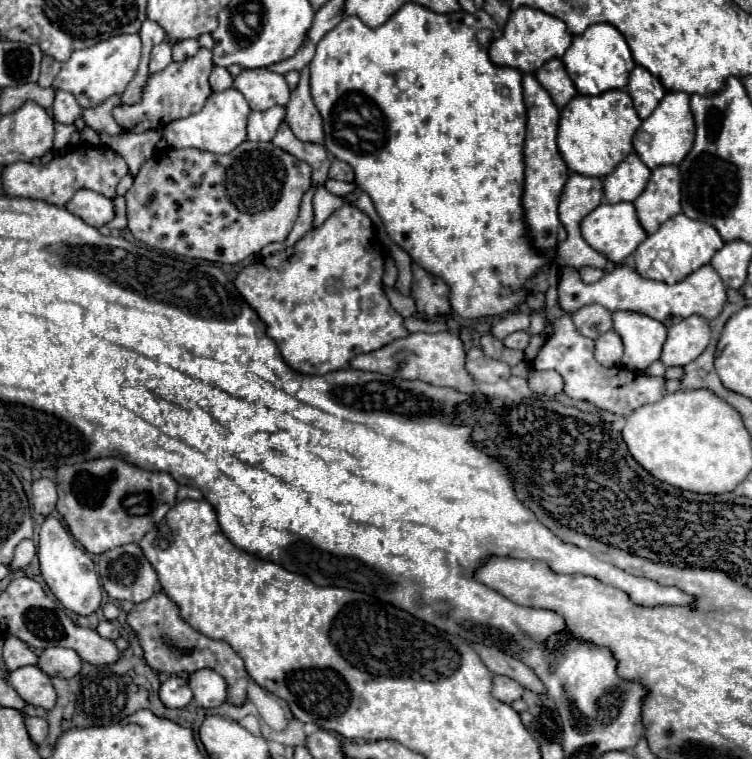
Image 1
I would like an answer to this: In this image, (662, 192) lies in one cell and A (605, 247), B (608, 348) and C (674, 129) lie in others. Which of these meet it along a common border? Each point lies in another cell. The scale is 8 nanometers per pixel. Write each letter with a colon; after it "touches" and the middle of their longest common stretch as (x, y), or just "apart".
A: touches (639, 219)
B: apart
C: touches (664, 165)

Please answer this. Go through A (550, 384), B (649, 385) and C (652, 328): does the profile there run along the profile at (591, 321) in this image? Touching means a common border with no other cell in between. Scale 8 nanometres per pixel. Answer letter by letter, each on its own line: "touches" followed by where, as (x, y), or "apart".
A: apart
B: touches (579, 330)
C: touches (612, 319)

